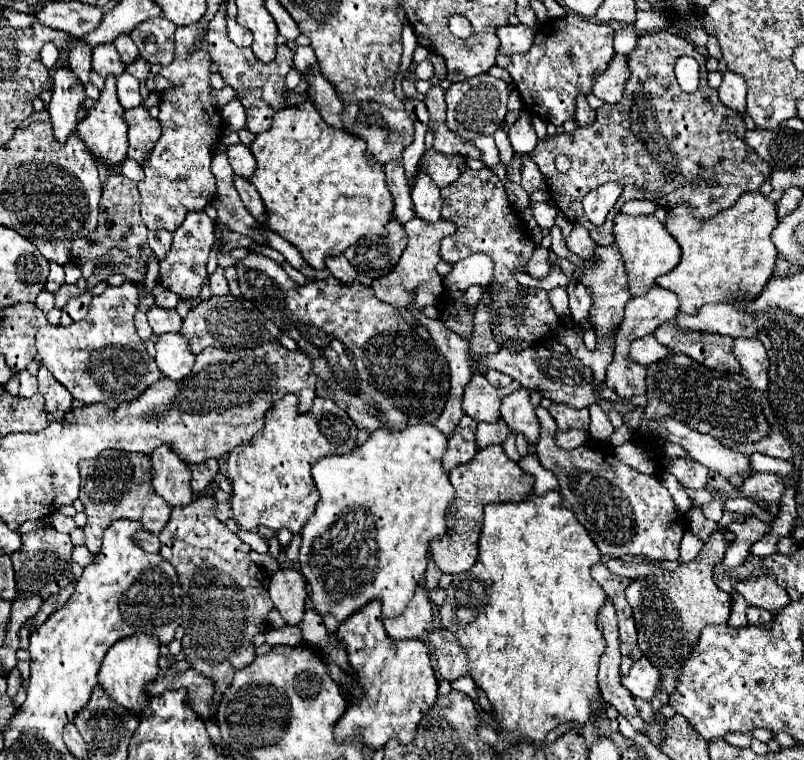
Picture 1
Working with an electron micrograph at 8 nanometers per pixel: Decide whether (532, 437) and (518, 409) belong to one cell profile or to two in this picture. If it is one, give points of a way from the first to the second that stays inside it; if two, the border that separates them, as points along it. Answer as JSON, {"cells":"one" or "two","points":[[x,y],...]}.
{"cells":"one","points":[[519,425]]}

